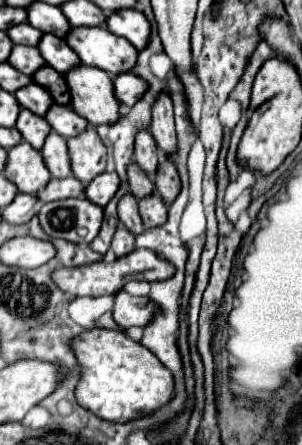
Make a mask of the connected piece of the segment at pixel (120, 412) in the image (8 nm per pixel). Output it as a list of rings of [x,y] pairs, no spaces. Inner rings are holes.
[[[92,328],[74,338],[72,348],[78,364],[82,366],[82,378],[76,386],[76,400],[108,422],[128,422],[154,414],[174,398],[172,372],[140,342],[128,338],[120,330]]]

